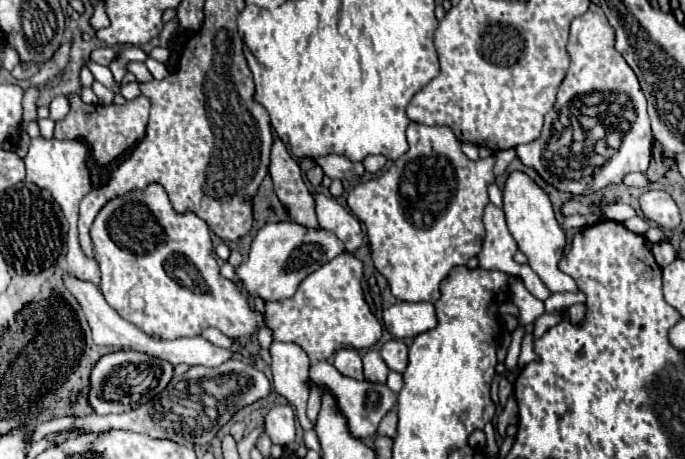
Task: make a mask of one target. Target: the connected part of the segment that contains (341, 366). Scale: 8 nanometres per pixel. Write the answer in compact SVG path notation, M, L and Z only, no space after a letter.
M341 348L335 352L333 360L335 368L355 380L363 380L363 364L361 364L361 354L355 348Z

